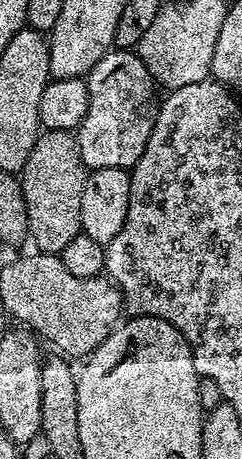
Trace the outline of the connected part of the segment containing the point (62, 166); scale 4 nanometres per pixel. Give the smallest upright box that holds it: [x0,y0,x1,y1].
[20,129,88,256]

